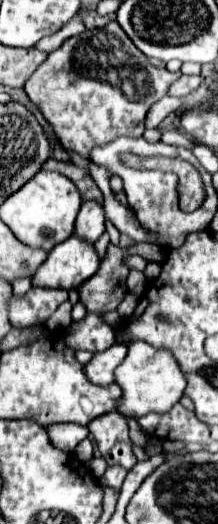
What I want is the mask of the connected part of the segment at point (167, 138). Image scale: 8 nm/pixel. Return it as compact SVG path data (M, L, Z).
M166 130L162 132L162 138L160 138L164 144L176 144L176 146L184 146L184 148L192 148L194 142L188 140L186 136L182 136L178 130Z

